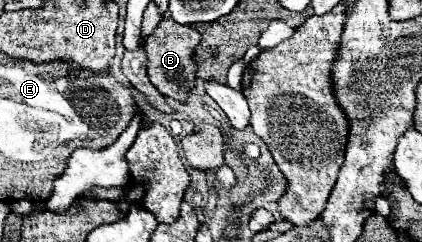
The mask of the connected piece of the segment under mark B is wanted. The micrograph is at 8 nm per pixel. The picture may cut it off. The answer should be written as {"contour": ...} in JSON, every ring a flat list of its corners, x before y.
{"contour":[[170,16,162,18,158,28,144,40,144,50,148,56,148,76,150,82,168,98,178,102,186,102,188,92,194,88,196,80,196,48,202,36,192,26,182,26,174,22]]}

